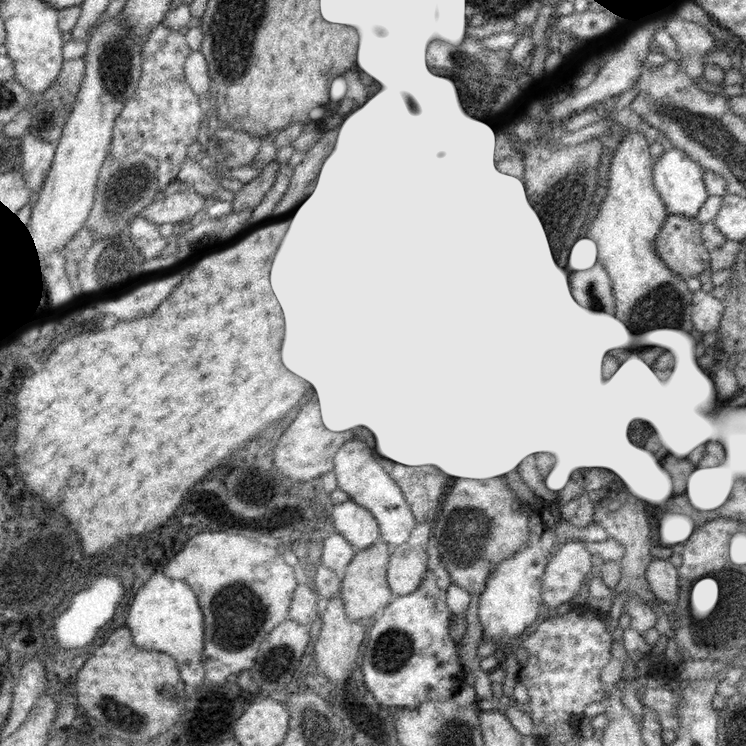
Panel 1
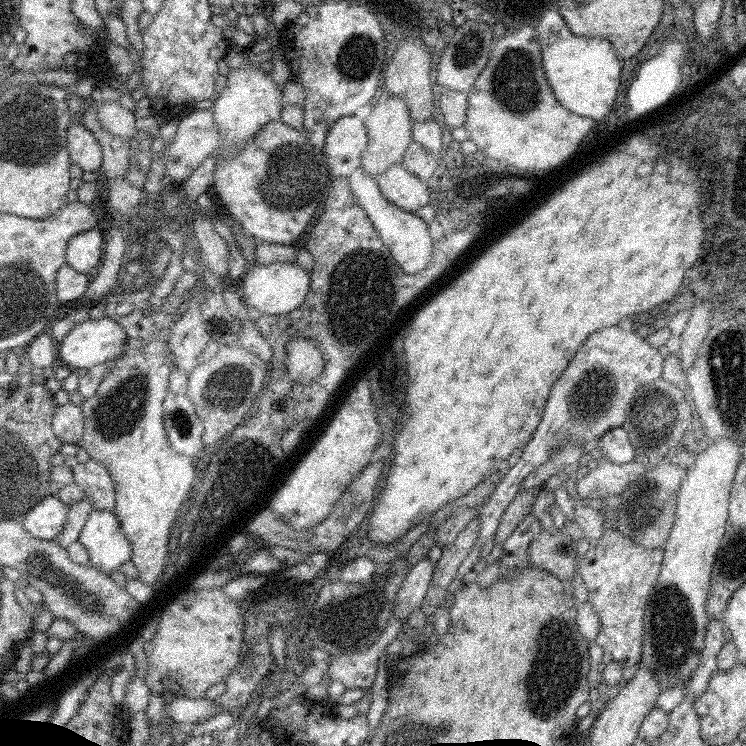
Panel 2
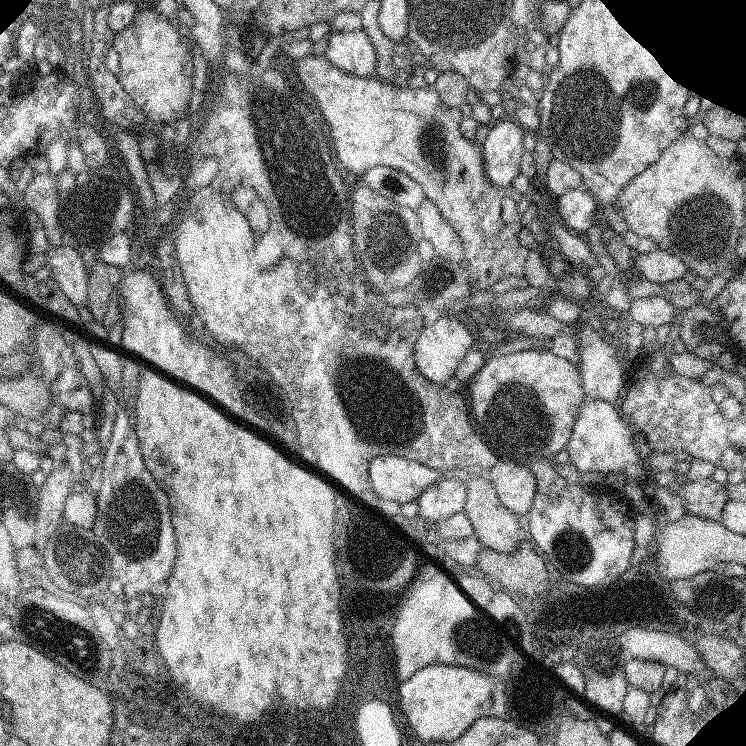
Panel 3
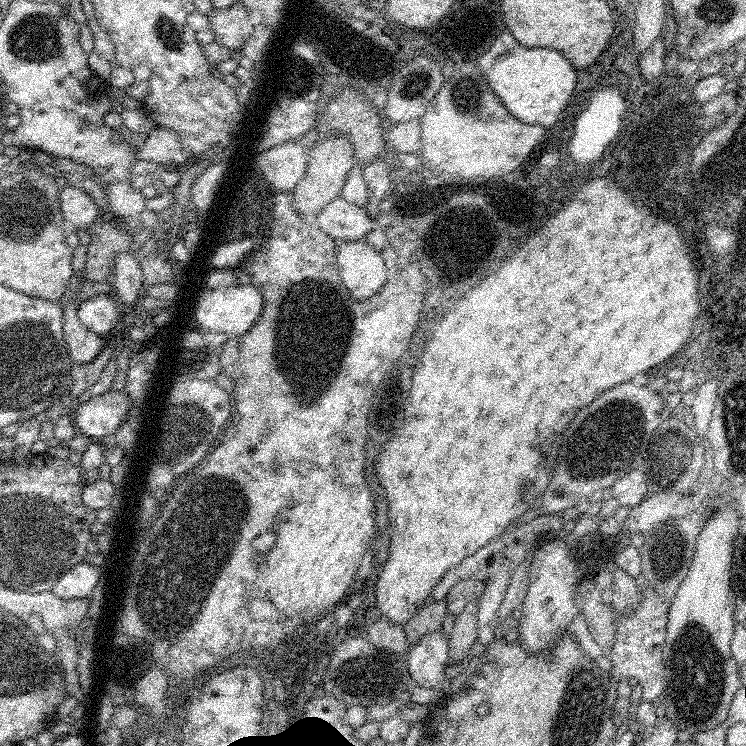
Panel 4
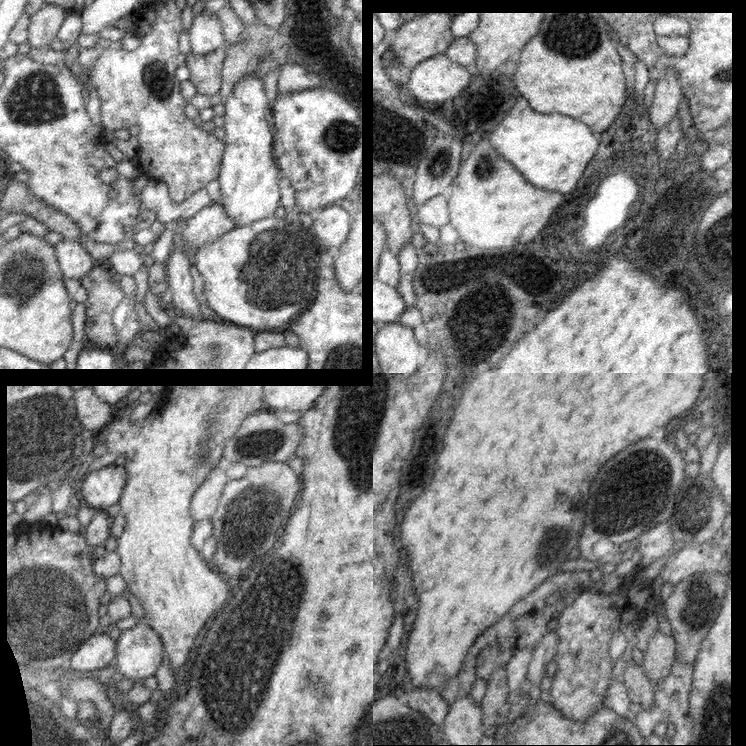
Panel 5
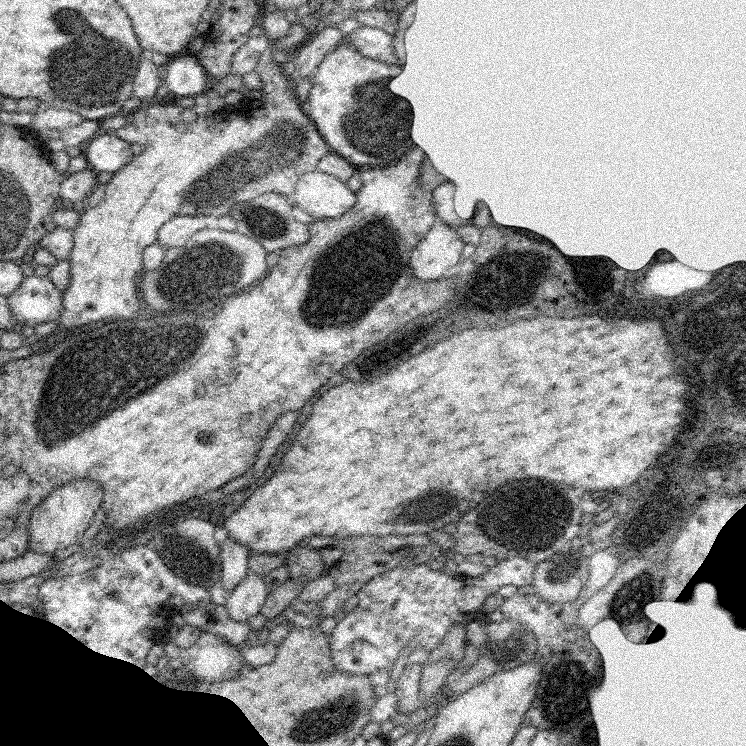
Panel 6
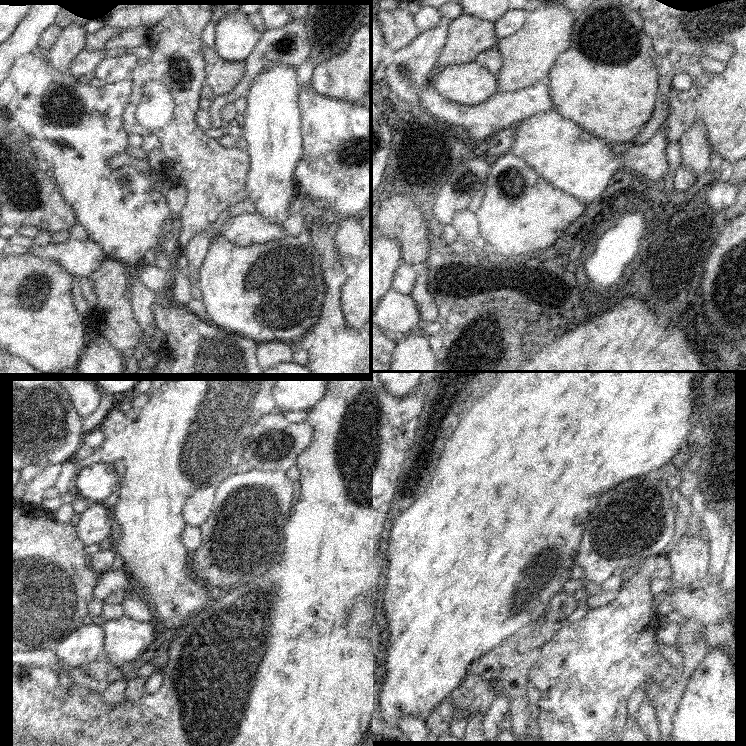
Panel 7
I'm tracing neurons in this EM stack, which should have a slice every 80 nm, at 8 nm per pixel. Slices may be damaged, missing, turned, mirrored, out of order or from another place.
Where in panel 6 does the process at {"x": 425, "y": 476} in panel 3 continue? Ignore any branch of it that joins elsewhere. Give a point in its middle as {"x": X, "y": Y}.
{"x": 439, "y": 250}

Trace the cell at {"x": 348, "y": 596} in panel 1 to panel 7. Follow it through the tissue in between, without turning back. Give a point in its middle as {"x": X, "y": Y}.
{"x": 361, "y": 295}

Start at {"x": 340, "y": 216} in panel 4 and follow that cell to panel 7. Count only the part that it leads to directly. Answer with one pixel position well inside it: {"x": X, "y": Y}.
{"x": 396, "y": 312}

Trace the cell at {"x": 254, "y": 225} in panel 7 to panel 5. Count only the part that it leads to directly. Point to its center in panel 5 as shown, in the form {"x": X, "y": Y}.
{"x": 208, "y": 225}

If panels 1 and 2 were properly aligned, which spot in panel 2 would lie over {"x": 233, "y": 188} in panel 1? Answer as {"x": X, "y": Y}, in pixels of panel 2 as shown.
{"x": 543, "y": 503}

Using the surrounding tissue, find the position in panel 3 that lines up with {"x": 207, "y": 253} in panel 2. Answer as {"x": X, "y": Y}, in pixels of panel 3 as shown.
{"x": 504, "y": 309}

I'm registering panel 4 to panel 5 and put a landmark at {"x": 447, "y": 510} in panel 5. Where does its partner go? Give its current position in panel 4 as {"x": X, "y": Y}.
{"x": 414, "y": 452}

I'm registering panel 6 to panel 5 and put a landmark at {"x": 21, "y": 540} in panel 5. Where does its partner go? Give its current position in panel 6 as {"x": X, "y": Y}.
{"x": 13, "y": 143}

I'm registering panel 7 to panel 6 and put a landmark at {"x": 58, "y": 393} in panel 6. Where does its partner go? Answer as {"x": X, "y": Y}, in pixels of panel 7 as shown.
{"x": 199, "y": 705}

